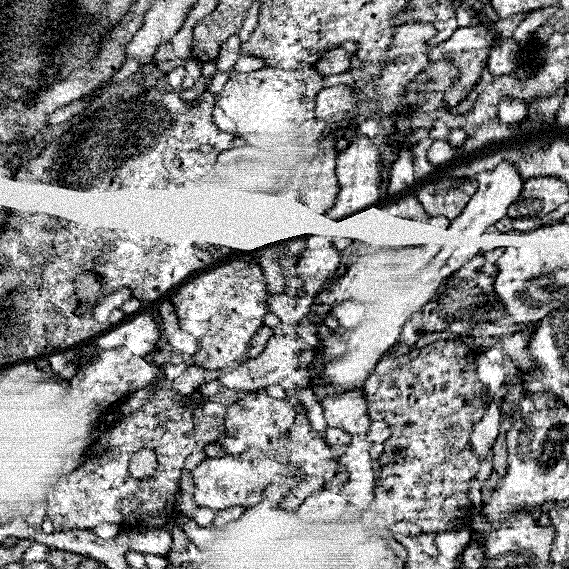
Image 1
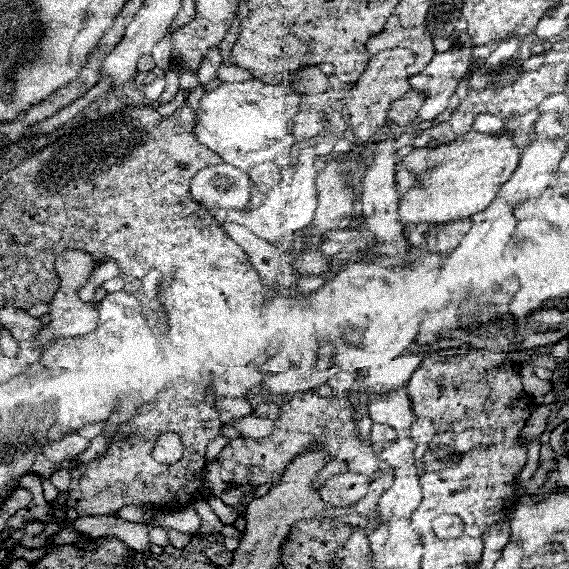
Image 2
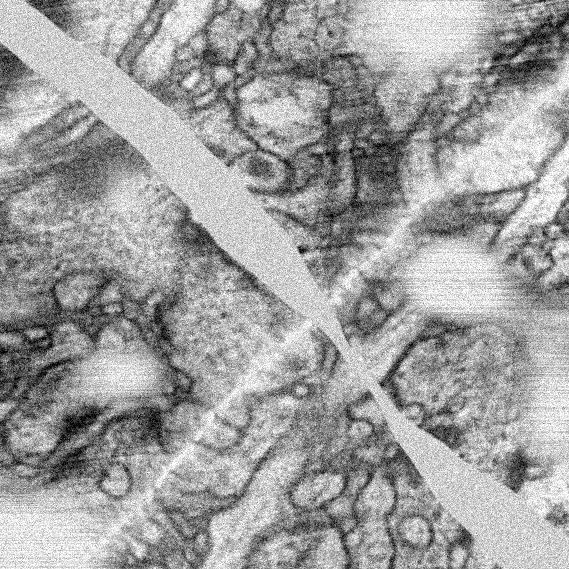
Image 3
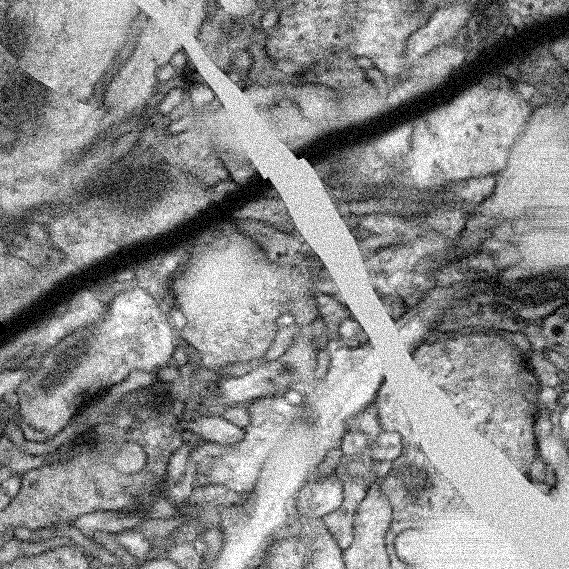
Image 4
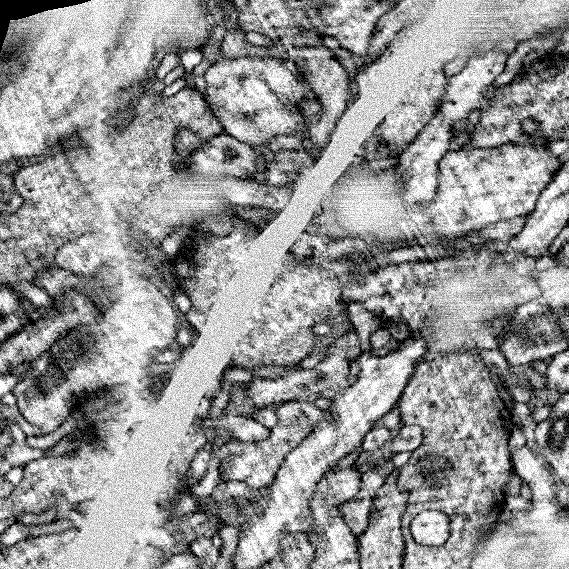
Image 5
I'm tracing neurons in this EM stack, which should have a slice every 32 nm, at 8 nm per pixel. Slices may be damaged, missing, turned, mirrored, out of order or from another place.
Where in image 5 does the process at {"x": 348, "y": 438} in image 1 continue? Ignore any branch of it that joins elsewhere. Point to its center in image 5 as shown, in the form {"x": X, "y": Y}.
{"x": 378, "y": 436}

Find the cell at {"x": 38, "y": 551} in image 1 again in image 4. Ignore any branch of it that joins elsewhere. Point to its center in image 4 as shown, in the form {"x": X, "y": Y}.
{"x": 28, "y": 550}

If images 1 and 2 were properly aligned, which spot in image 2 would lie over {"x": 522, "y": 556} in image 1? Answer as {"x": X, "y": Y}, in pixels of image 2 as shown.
{"x": 565, "y": 543}

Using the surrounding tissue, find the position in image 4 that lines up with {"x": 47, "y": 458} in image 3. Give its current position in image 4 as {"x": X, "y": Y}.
{"x": 56, "y": 436}

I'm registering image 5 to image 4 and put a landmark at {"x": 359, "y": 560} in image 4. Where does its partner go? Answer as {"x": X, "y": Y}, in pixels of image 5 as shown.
{"x": 374, "y": 545}

